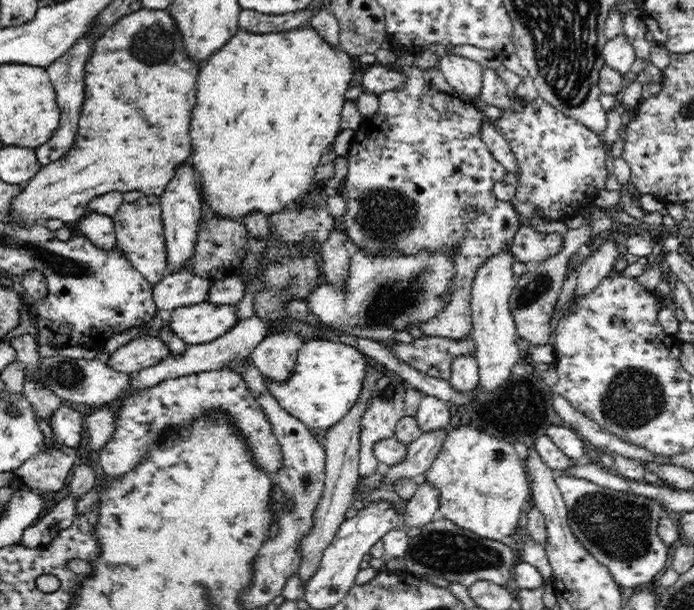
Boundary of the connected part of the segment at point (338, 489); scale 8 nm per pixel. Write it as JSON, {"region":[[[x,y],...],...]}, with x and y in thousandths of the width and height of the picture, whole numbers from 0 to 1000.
{"region":[[[533,590],[529,600],[526,618],[522,621],[520,644],[516,648],[510,666],[499,677],[487,695],[481,695],[470,705],[468,721],[464,730],[468,738],[468,792],[464,805],[464,816],[458,823],[458,833],[452,836],[452,862],[447,875],[441,875],[432,885],[431,903],[435,918],[429,941],[435,949],[435,959],[450,949],[461,926],[465,905],[481,885],[488,864],[500,852],[499,839],[503,833],[510,833],[510,800],[517,790],[517,718],[519,689],[530,669],[530,656],[536,652],[536,639],[542,633],[545,621],[556,610],[545,597]]]}

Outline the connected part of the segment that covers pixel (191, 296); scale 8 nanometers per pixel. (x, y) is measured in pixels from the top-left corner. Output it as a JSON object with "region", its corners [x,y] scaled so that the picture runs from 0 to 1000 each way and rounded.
{"region":[[[265,443],[238,449],[219,470],[228,511],[242,515],[251,505],[300,493],[304,462],[303,457]]]}

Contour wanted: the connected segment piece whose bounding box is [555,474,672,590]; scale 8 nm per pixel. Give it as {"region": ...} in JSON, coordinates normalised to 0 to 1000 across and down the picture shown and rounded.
{"region":[[[804,777],[800,789],[816,826],[818,857],[827,880],[844,898],[844,903],[862,916],[862,921],[873,928],[879,943],[885,946],[888,959],[918,967],[944,956],[947,941],[951,941],[960,928],[963,908],[968,907],[968,897],[960,893],[948,880],[950,854],[960,844],[952,825],[928,811],[879,803],[879,800],[862,797],[847,787],[827,784],[817,777]]]}

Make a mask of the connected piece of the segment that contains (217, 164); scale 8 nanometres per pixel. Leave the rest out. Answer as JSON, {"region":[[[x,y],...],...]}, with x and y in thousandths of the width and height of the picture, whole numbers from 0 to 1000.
{"region":[[[438,41],[419,52],[393,54],[393,56],[365,56],[354,49],[344,48],[343,54],[310,89],[297,98],[287,111],[282,134],[282,174],[277,180],[277,272],[285,279],[288,298],[287,313],[290,330],[301,341],[301,348],[318,354],[318,357],[331,357],[346,361],[360,348],[376,348],[383,354],[398,351],[406,344],[415,331],[428,328],[438,315],[442,315],[452,293],[452,282],[458,275],[461,261],[470,239],[478,236],[490,218],[491,184],[499,151],[507,128],[507,98],[499,84],[476,77],[476,70],[464,64],[450,44]]]}

